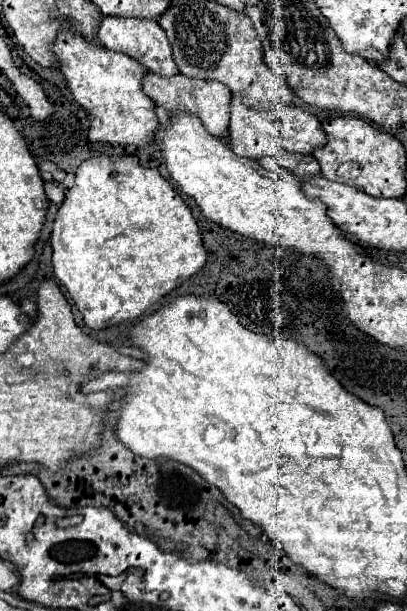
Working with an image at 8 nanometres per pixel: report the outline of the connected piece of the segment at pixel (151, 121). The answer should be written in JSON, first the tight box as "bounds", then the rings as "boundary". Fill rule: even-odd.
{"bounds":[52,21,158,147],"boundary":[[[62,21],[52,51],[58,57],[58,69],[74,99],[88,109],[94,119],[88,131],[92,143],[144,147],[152,141],[158,117],[154,101],[142,91],[140,81],[146,73],[144,65],[138,65],[138,61],[126,53],[108,51],[100,43],[90,43],[86,37],[80,37],[70,29],[70,21]]]}

